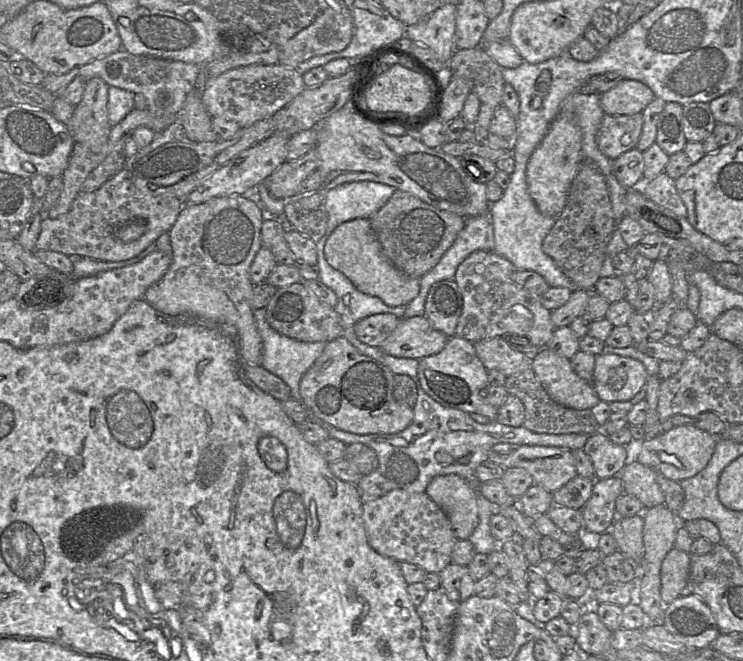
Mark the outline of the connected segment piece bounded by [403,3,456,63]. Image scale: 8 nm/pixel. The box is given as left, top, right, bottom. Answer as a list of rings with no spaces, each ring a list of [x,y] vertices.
[[[448,3],[416,24],[406,26],[403,37],[432,49],[442,62],[448,63],[454,53],[455,26],[456,7]]]

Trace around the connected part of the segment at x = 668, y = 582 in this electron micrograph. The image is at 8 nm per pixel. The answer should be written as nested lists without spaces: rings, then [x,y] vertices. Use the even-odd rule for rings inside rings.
[[[676,547],[667,553],[660,571],[660,594],[665,605],[681,596],[689,581],[690,563],[691,555]]]

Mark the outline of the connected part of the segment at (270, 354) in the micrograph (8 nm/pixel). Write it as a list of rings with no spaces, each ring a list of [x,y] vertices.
[[[265,308],[254,310],[254,318],[263,342],[261,366],[288,385],[292,399],[301,401],[300,381],[320,357],[328,342],[303,342],[278,333],[267,322]]]

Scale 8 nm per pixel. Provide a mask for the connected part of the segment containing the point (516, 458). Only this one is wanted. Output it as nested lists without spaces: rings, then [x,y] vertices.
[[[518,446],[507,455],[490,451],[489,460],[502,468],[523,468],[538,485],[553,493],[577,474],[571,450],[546,446]]]

